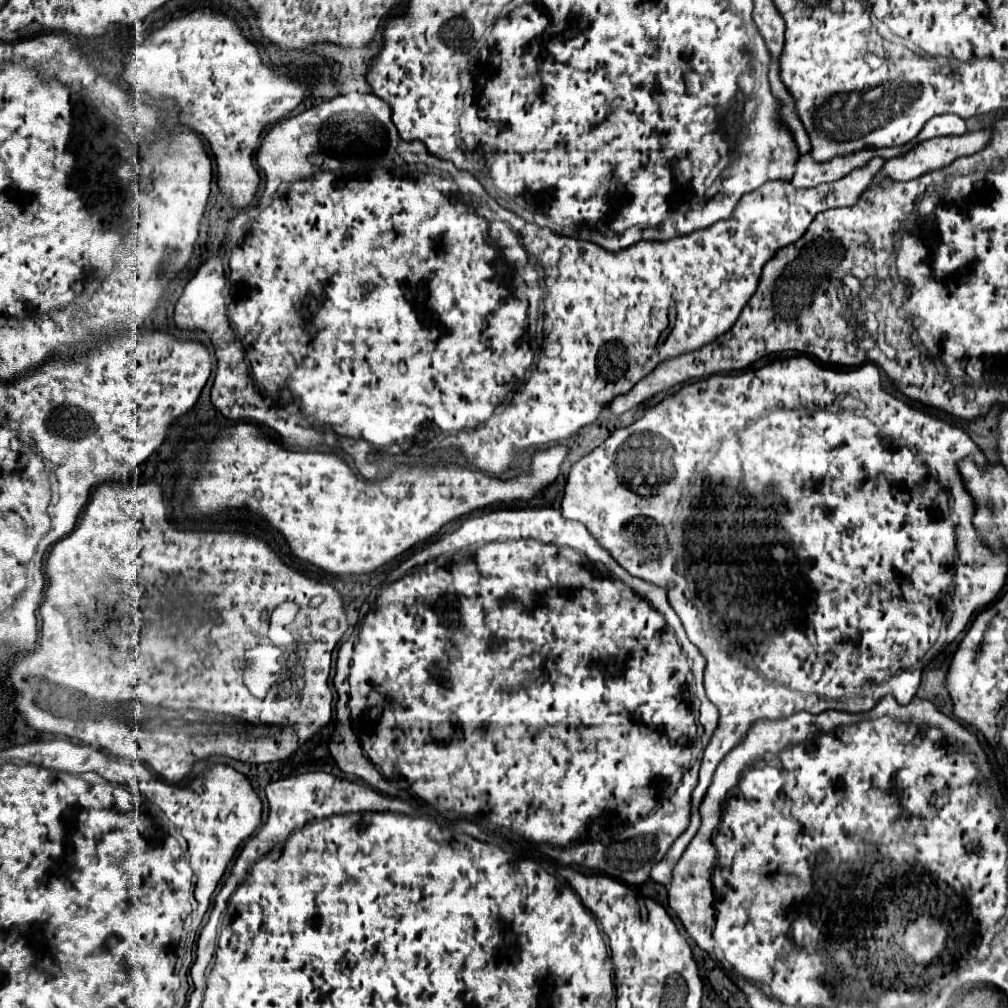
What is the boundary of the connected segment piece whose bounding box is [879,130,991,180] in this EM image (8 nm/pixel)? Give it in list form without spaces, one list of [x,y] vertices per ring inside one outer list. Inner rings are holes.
[[[977,130],[971,134],[963,134],[963,136],[943,136],[943,138],[927,140],[923,144],[917,144],[911,152],[905,152],[905,154],[899,154],[887,160],[887,164],[883,166],[883,172],[879,172],[879,180],[883,180],[883,176],[891,176],[891,180],[915,180],[929,170],[939,170],[951,164],[959,156],[969,156],[969,154],[979,152],[989,142],[989,136],[991,136],[991,130]]]

